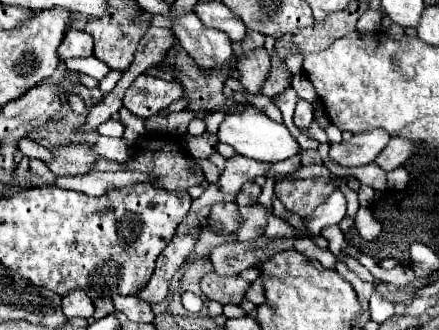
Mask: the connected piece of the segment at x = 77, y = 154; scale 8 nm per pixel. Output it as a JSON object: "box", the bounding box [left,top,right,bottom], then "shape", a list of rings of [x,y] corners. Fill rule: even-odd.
{"box":[48,144,98,174],"shape":[[[70,144],[70,146],[60,146],[54,150],[54,162],[48,164],[48,168],[58,174],[86,174],[92,168],[92,162],[98,160],[98,156],[90,154],[90,144]]]}

